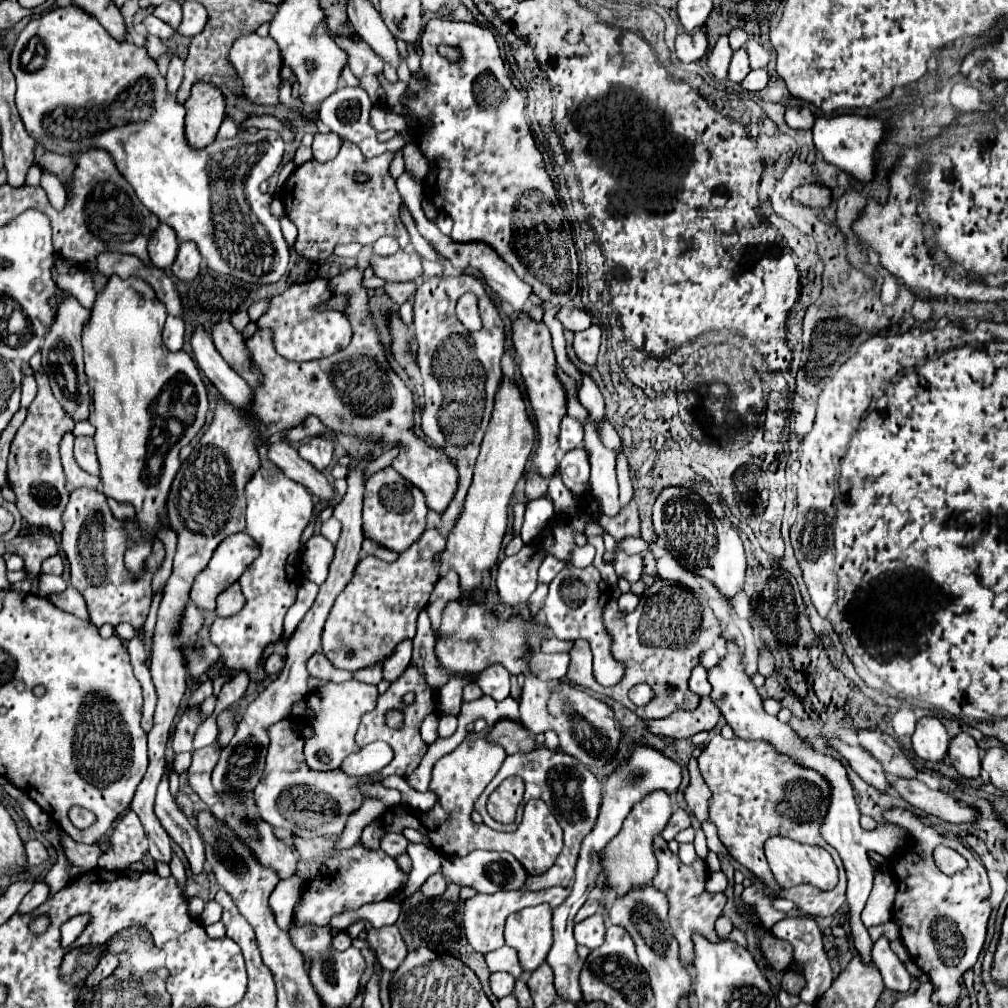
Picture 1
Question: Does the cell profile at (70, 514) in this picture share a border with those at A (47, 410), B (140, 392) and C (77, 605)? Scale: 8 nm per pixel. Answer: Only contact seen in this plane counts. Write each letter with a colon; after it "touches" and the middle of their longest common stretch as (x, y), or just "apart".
A: touches (63, 512)
B: touches (147, 561)
C: touches (83, 599)

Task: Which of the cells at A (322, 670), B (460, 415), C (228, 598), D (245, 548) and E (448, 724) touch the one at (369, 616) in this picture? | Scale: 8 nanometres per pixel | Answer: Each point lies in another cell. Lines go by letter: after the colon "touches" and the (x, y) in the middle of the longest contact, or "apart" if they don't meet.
A: touches (333, 664)
B: touches (440, 533)
C: apart
D: apart
E: apart

